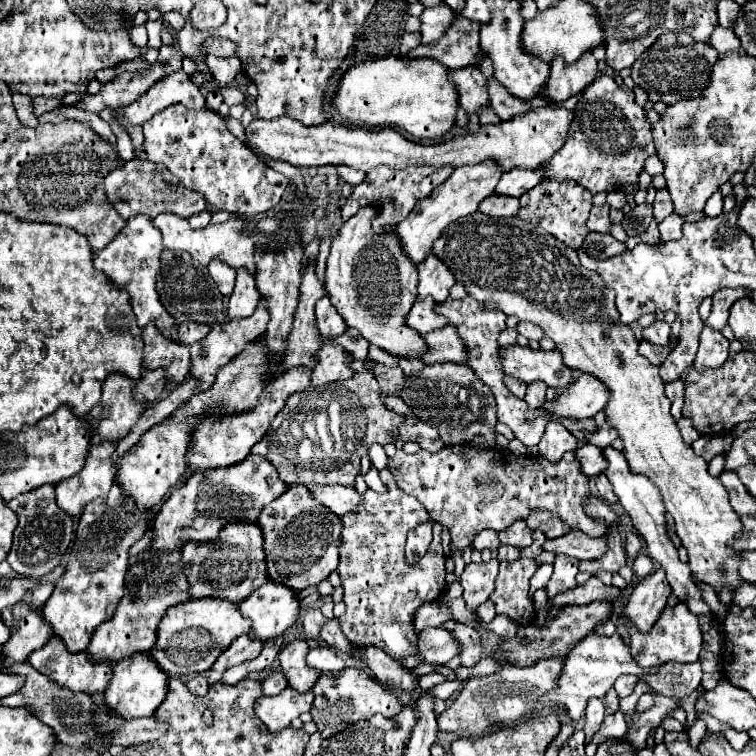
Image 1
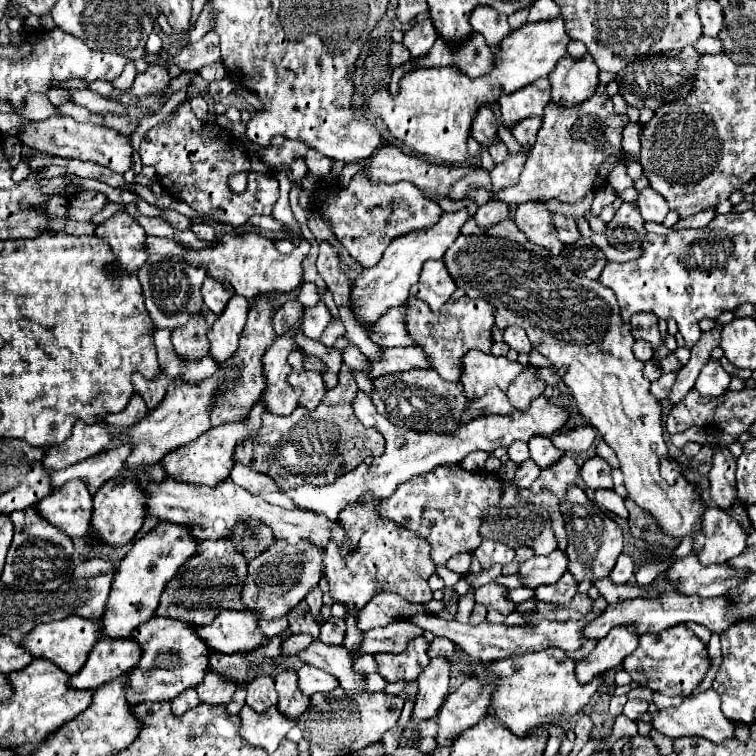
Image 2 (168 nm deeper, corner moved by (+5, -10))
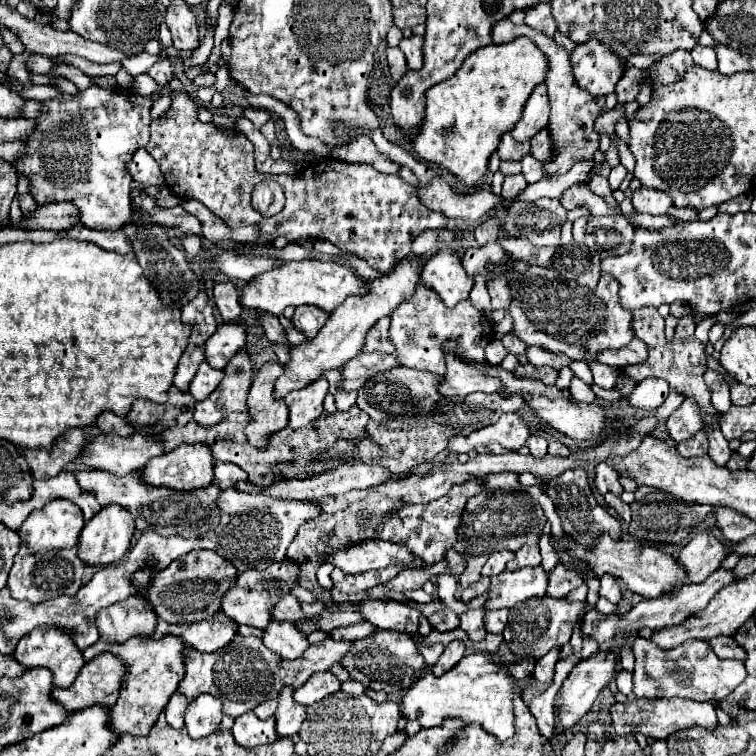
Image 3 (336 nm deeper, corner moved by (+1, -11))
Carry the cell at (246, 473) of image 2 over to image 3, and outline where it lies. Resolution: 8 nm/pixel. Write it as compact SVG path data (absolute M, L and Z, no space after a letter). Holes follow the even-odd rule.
M217 462L215 464L215 482L219 482L223 490L227 490L227 488L235 488L237 482L249 482L249 476L237 464Z

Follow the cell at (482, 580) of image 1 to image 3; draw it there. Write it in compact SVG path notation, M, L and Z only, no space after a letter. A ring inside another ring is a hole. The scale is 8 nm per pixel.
M439 610L429 616L429 624L439 632L455 630L455 628L459 628L459 614L455 614L451 610Z

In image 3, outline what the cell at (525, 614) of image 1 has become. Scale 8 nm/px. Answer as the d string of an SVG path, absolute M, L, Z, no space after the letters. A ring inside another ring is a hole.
M507 608L489 610L485 614L485 628L487 628L487 632L501 634L505 630L505 626L507 626L507 616L509 616L509 610Z

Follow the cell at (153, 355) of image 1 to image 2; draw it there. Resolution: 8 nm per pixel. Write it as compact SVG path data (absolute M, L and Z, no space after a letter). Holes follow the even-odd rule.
M139 373L133 375L135 393L141 395L141 399L145 401L145 405L147 405L149 411L155 409L155 407L163 401L163 397L165 397L165 393L167 393L167 387L173 385L173 383L175 383L175 381L169 379L169 377L165 377L163 373L161 373L155 381L147 381L147 379L145 379L143 375L139 375Z

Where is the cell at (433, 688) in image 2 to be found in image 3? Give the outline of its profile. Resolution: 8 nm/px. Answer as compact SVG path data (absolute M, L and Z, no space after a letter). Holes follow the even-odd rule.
M459 640L451 642L451 644L445 648L445 652L441 654L441 658L437 660L437 664L431 666L431 672L433 672L435 676L439 676L439 674L451 670L451 668L463 658L463 654L465 654L465 646L463 646Z

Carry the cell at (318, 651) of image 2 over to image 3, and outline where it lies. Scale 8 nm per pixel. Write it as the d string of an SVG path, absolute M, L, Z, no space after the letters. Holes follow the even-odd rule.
M271 622L271 628L265 630L263 642L267 648L271 648L275 654L287 660L295 660L303 656L303 652L311 646L307 636L291 622Z

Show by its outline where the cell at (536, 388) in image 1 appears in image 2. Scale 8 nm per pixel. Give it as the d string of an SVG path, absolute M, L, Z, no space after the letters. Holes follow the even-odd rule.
M527 367L507 389L507 397L515 409L525 409L533 399L543 395L547 383L535 375L535 367Z

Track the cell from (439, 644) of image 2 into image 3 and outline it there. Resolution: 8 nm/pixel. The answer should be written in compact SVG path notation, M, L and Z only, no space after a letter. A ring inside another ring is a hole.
M431 644L431 646L419 646L419 652L423 654L425 658L425 664L435 664L439 660L439 656L443 654L445 650L445 644Z

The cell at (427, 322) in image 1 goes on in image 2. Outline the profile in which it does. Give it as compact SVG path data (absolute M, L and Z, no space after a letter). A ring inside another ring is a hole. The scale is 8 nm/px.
M403 305L393 307L373 323L369 339L379 347L409 347L413 345L403 321Z

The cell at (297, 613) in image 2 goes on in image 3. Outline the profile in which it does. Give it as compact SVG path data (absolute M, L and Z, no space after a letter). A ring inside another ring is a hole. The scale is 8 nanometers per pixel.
M289 596L289 598L283 598L277 608L275 608L275 620L279 622L303 622L305 620L305 614L301 612L301 604L295 596Z

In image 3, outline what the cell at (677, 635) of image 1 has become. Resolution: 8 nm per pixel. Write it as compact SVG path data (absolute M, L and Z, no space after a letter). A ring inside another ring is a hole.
M637 636L633 644L635 672L633 672L633 694L637 698L689 698L689 700L723 700L745 680L745 668L741 660L719 658L709 642L687 640L677 648L663 650L655 642Z

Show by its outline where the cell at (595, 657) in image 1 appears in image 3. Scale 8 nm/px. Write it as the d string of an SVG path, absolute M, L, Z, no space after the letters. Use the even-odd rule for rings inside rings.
M503 640L495 654L463 656L463 660L455 664L455 668L451 668L443 676L425 672L403 696L401 712L407 720L419 720L423 728L439 726L445 716L459 716L463 718L465 724L479 722L487 732L499 736L501 742L509 740L515 734L513 698L517 694L523 694L525 690L523 680L513 678L509 672L509 666L519 664L521 660L523 658L511 652L509 644Z

